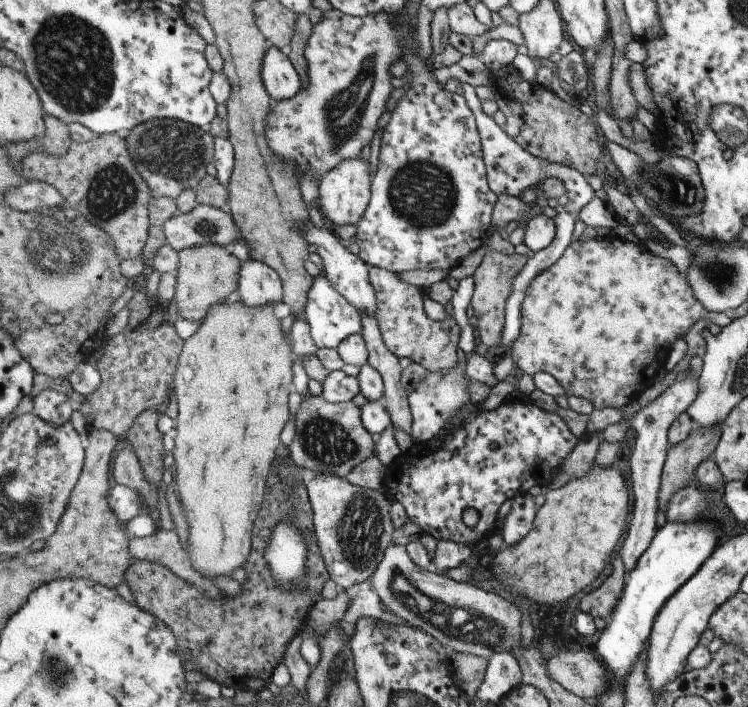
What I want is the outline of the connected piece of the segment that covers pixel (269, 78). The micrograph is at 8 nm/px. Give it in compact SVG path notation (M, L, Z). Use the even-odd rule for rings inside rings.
M269 44L265 53L263 78L275 101L292 99L304 86L289 52Z

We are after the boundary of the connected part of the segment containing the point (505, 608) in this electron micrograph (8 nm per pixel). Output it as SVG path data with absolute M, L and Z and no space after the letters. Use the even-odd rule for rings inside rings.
M390 546L375 574L369 580L371 580L372 587L381 597L384 606L395 613L400 621L405 619L413 627L434 636L449 651L469 653L470 655L490 659L497 653L511 653L521 644L523 610L519 608L519 605L509 602L507 598L503 598L499 594L477 588L477 586L469 584L468 581L452 580L444 574L422 569L408 555L405 546Z

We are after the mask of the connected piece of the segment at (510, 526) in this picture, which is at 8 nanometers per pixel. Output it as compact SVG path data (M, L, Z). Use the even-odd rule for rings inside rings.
M518 494L512 502L511 509L504 522L505 546L520 543L533 528L538 513L535 496Z

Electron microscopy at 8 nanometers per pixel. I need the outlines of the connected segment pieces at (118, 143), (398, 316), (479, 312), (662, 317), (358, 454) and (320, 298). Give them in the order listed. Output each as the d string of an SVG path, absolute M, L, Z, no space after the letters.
M123 134L94 136L86 143L72 141L63 156L30 153L21 175L23 179L56 186L69 205L114 238L121 260L137 258L144 252L150 237L151 190L145 177L137 172Z
M371 266L370 279L376 290L378 304L375 315L385 344L395 356L409 358L413 363L424 366L431 373L462 366L464 357L459 349L461 327L455 319L451 318L447 322L434 321L426 313L424 299L427 295L423 294L422 288L406 284L390 270Z
M491 250L487 252L481 264L477 267L473 276L476 280L475 292L472 298L472 308L478 319L477 330L480 340L487 346L499 348L504 340L504 330L507 317L507 306L510 294L514 288L515 276L525 268L531 254L528 255L506 255Z
M606 236L601 239L593 237L589 240L580 241L575 240L571 246L563 253L563 256L544 273L536 276L529 285L525 300L522 304L522 329L519 338L511 346L513 358L517 366L523 373L527 373L532 377L538 372L549 372L561 383L565 389L566 397L580 396L588 400L595 409L604 409L611 407L614 409L621 409L625 407L632 399L639 396L643 390L649 388L657 379L657 374L663 366L665 356L669 348L679 338L683 338L684 334L701 319L706 324L717 324L717 326L724 327L732 320L729 313L708 311L695 298L694 290L690 287L689 281L686 279L686 274L679 272L675 265L668 259L659 256L653 256L649 250L644 247L641 242L622 241L617 237Z
M322 395L305 397L298 416L294 419L296 433L290 449L295 464L309 475L331 473L347 478L348 474L371 455L375 455L374 436L365 428L362 409L353 400L332 403Z
M323 271L321 275L315 277L315 282L308 294L306 307L303 310L303 317L310 324L310 333L318 348L338 348L346 338L362 332L361 312L333 286Z

